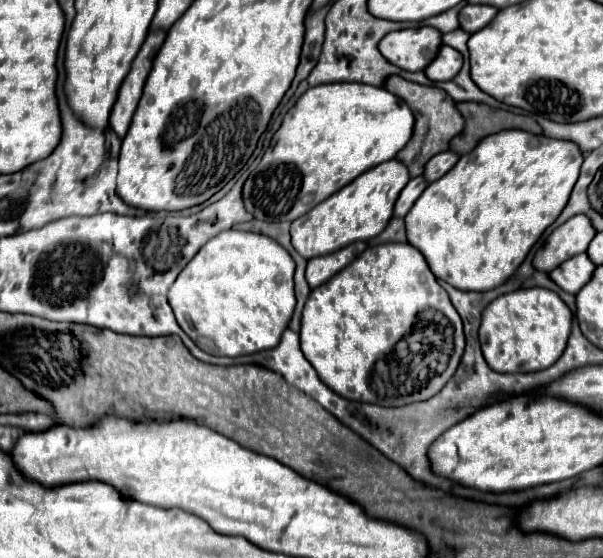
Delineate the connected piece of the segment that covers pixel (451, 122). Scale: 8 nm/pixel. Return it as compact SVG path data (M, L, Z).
M392 76L386 86L384 86L388 92L396 94L398 98L406 100L408 106L412 108L414 112L414 118L416 118L416 130L414 130L414 138L406 144L406 148L402 152L398 152L398 160L404 162L410 170L410 176L420 176L424 172L424 166L426 162L436 156L438 152L446 152L450 148L450 140L462 132L464 128L464 118L460 116L458 108L454 106L456 102L440 92L438 88L430 88L430 86L420 86L420 84L414 84L414 82L408 82L408 80L402 80L398 76Z

